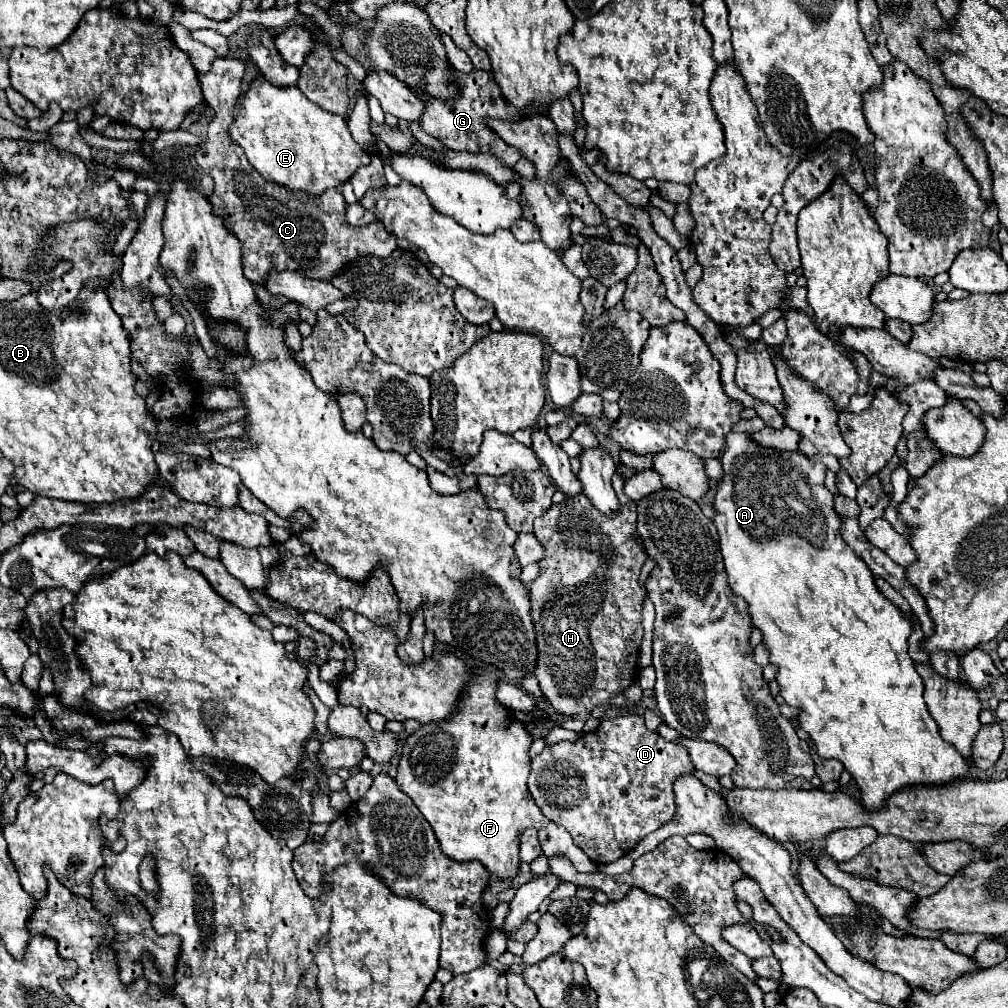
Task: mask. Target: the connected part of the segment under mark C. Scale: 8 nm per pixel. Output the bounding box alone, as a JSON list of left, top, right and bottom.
[194,57,396,289]

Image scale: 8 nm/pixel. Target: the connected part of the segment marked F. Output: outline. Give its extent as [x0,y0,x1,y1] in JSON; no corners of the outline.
[396,669,596,879]

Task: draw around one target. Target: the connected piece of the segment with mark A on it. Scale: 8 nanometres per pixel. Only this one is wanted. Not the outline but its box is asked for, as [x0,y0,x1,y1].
[714,433,968,809]

